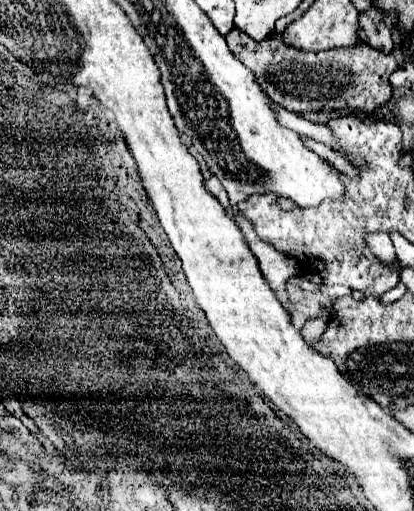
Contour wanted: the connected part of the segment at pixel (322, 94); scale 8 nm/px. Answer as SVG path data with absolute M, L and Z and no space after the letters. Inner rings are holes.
M232 30L226 36L232 54L248 66L262 90L272 98L274 104L296 112L318 112L320 108L330 110L350 110L358 116L374 116L374 112L384 106L392 96L392 86L388 82L390 74L398 68L396 58L382 54L382 50L368 48L368 44L358 42L354 48L336 48L328 52L302 52L292 50L278 38L266 38L264 42L254 42L240 30ZM326 92L338 92L338 96L326 96Z

